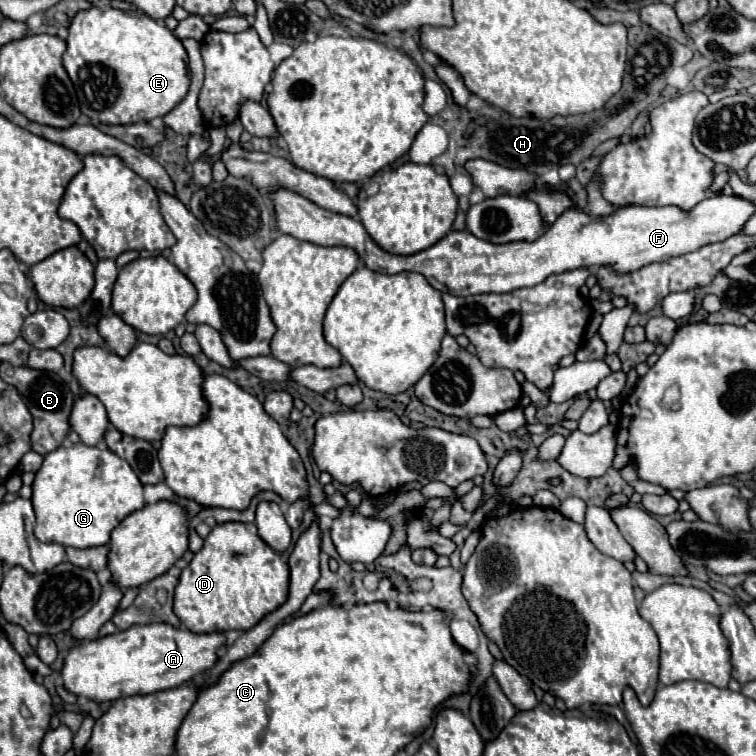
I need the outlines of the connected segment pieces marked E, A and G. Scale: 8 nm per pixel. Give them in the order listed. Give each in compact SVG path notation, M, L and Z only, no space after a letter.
M91 6L89 10L79 12L69 26L63 66L75 84L81 112L103 124L135 124L165 116L185 98L189 90L187 52L181 40L175 38L165 24L149 18L141 10L123 12L115 8Z
M135 624L129 630L73 646L65 656L61 678L67 692L93 702L113 702L135 694L145 696L175 688L211 668L223 644L225 636L219 632L195 634L185 628L173 628L171 624Z
M83 442L59 446L45 456L43 466L35 472L31 502L37 516L37 540L73 548L107 544L111 530L125 516L145 506L143 484L129 462L113 454L109 448L85 446Z

